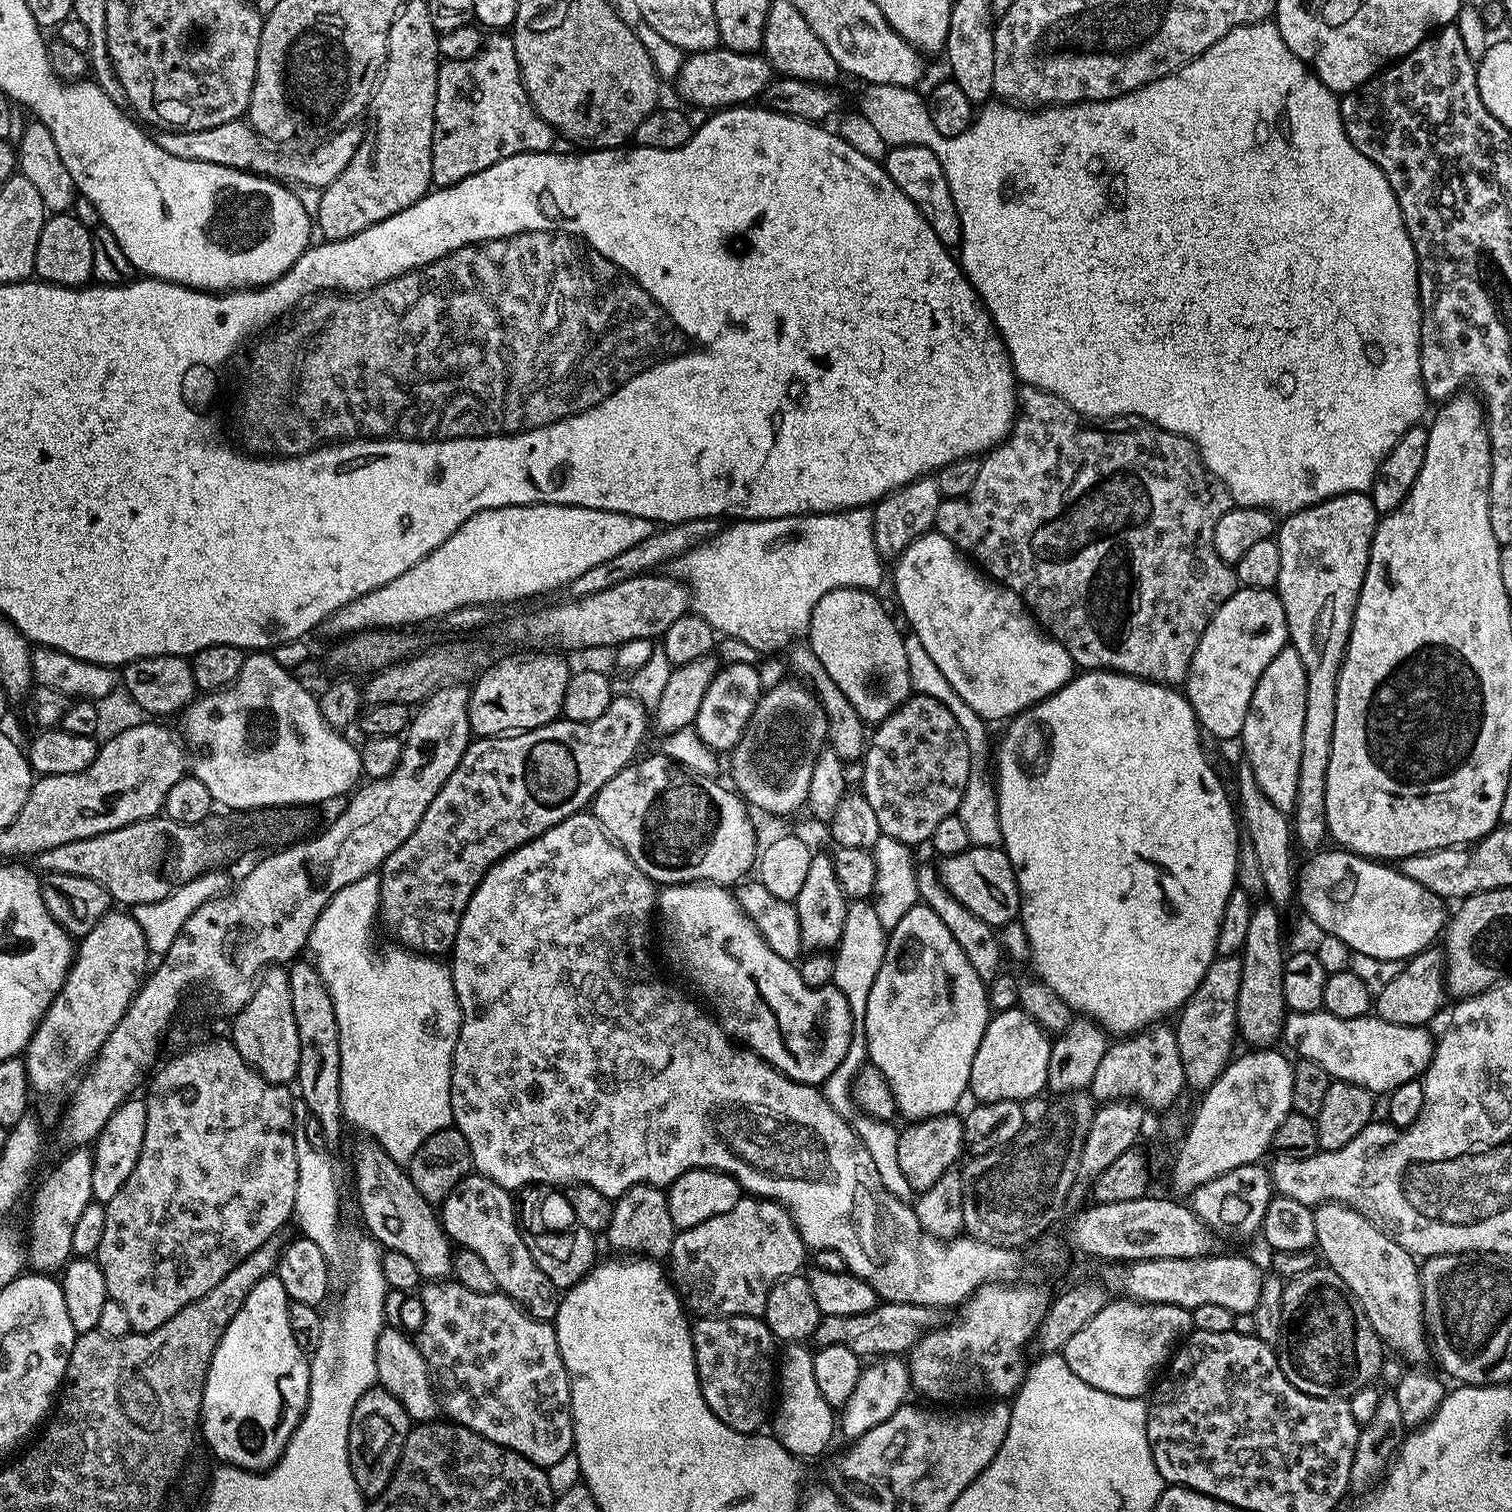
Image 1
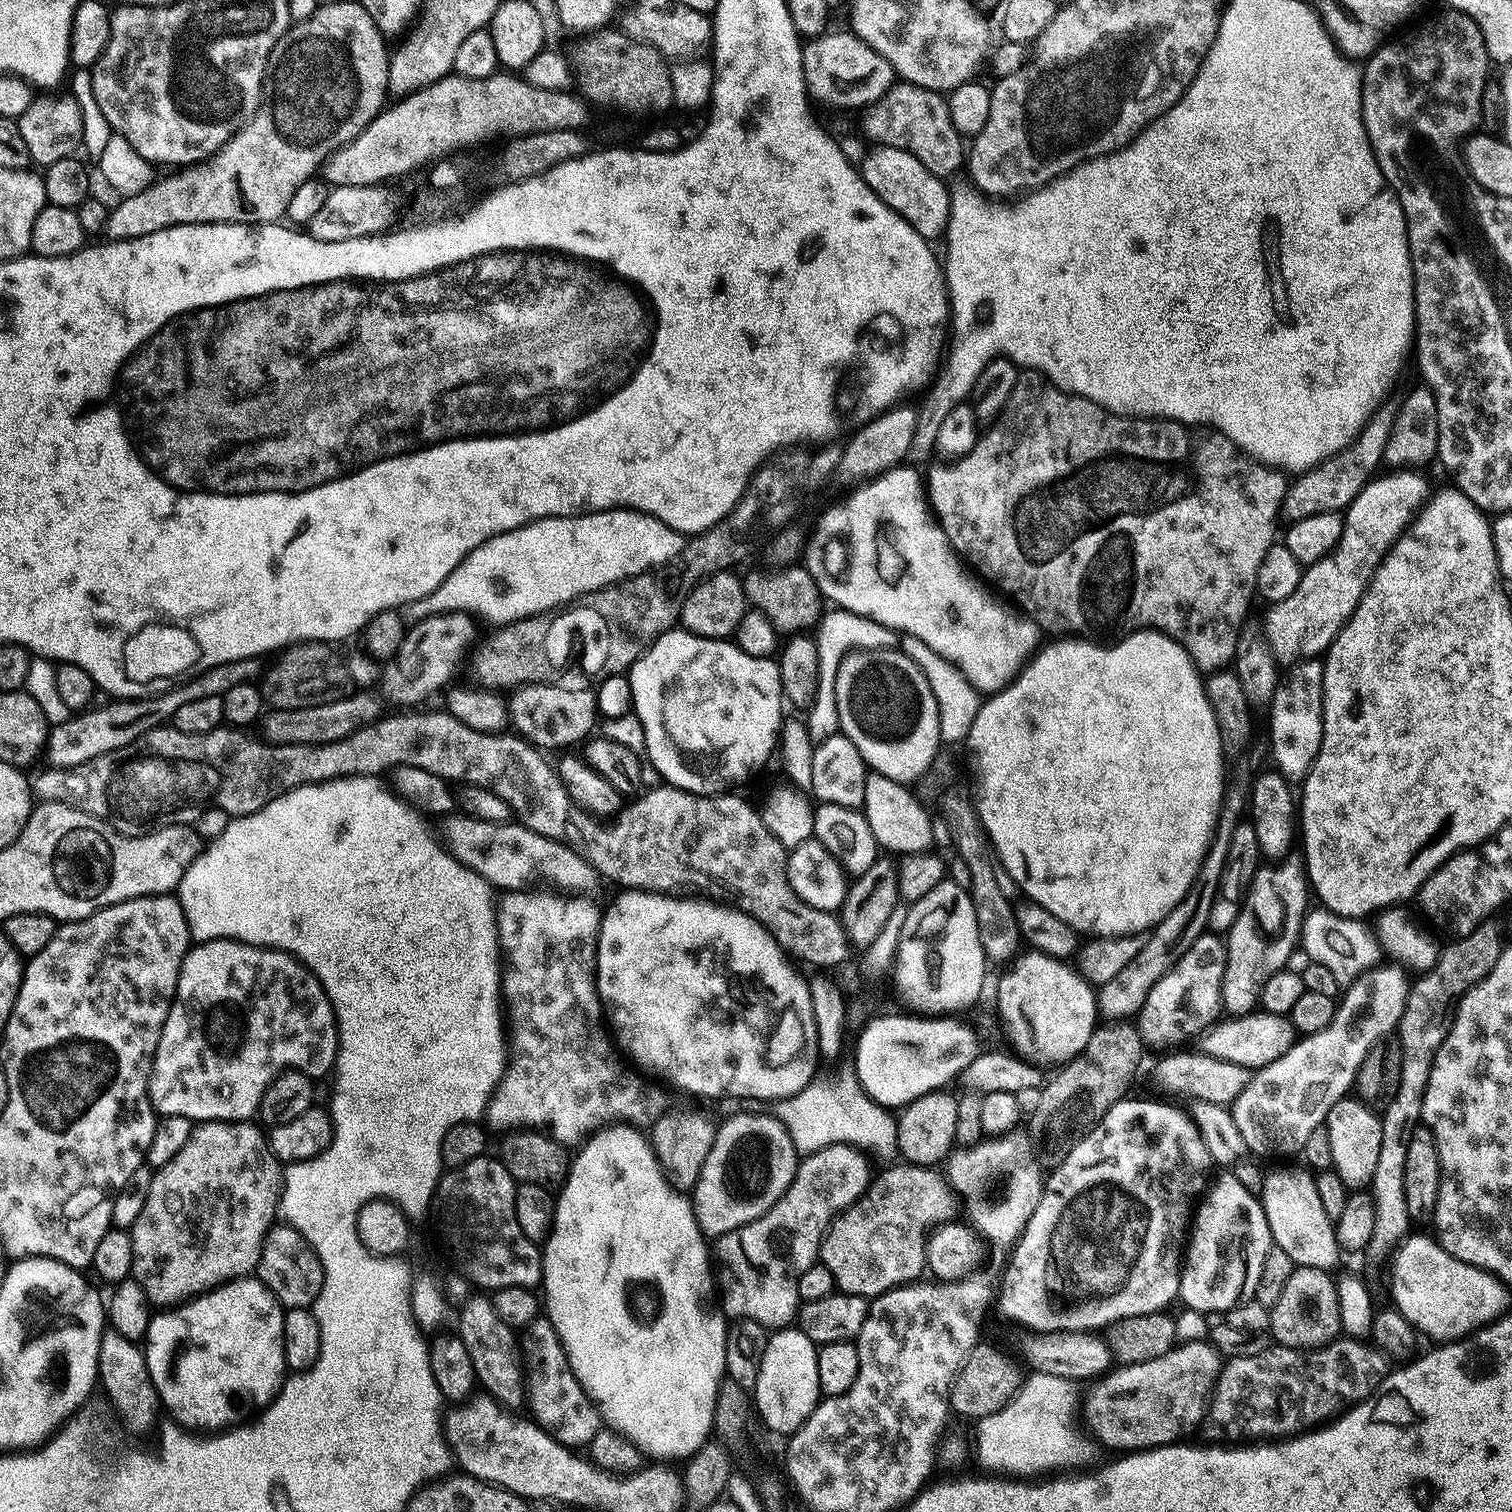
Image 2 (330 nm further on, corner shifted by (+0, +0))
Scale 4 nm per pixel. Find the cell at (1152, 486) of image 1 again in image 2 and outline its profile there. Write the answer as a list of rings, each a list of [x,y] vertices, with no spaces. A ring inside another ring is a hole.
[[[1035,370],[1021,374],[1014,390],[1010,390],[1006,406],[985,428],[988,429],[985,432],[983,429],[975,446],[967,454],[944,462],[948,464],[934,465],[926,475],[929,505],[961,560],[971,565],[993,589],[1003,593],[1019,611],[1030,616],[1045,633],[1056,631],[1056,634],[1087,634],[1100,638],[1096,636],[1113,632],[1113,637],[1120,638],[1130,632],[1155,630],[1166,633],[1171,640],[1180,643],[1201,673],[1222,670],[1233,663],[1239,632],[1249,617],[1248,606],[1252,594],[1254,598],[1257,591],[1258,566],[1262,566],[1266,550],[1270,550],[1277,539],[1276,519],[1281,519],[1290,483],[1289,477],[1281,469],[1273,468],[1271,464],[1261,464],[1259,460],[1242,454],[1235,442],[1221,432],[1204,426],[1185,427],[1178,420],[1119,416],[1084,396],[1063,392],[1056,384],[1051,384],[1047,376]]]

